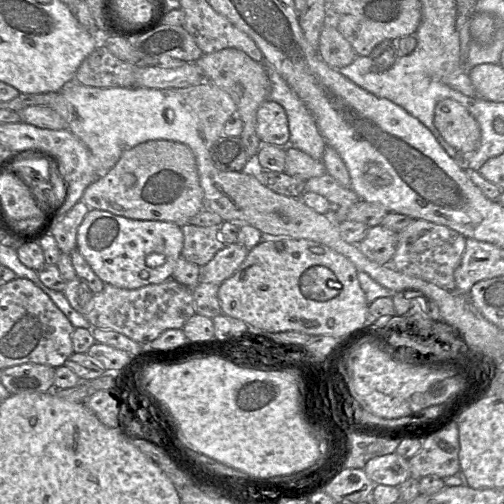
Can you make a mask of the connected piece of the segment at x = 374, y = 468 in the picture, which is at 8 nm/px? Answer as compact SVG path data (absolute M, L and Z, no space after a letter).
M395 452L370 459L364 471L375 484L397 487L411 477L408 460Z

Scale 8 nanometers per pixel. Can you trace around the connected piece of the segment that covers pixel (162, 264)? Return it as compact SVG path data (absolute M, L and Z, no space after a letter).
M90 209L77 230L77 250L105 283L138 289L172 278L184 243L181 226L169 221L135 220Z

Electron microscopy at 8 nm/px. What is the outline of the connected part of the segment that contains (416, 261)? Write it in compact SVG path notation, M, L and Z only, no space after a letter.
M416 219L398 233L398 245L391 265L397 271L431 282L448 291L456 290L454 272L461 263L466 237L427 220Z

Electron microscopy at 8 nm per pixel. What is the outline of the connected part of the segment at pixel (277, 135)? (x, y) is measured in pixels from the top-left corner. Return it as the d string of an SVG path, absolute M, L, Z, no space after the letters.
M267 99L257 110L256 133L263 145L290 146L288 118L284 108Z

